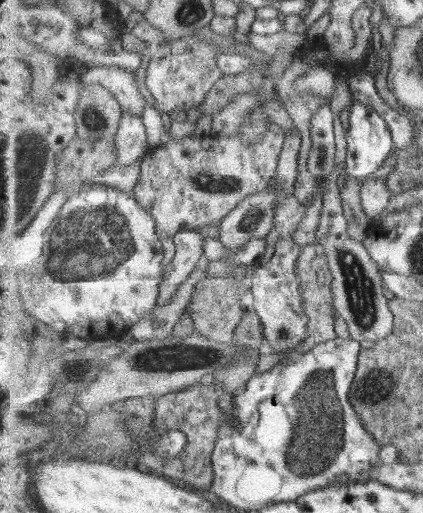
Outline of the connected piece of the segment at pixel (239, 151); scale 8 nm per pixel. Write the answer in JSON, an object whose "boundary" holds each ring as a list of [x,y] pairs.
{"boundary":[[[198,106],[176,108],[176,110],[168,110],[168,112],[160,110],[160,116],[166,120],[169,118],[172,122],[174,132],[170,132],[170,138],[167,138],[167,141],[159,147],[160,154],[158,154],[158,148],[152,149],[150,153],[146,154],[146,158],[141,164],[140,180],[134,190],[136,200],[154,216],[160,236],[173,237],[184,229],[197,229],[220,222],[244,198],[248,198],[256,192],[266,192],[270,187],[270,182],[276,176],[278,160],[280,160],[280,154],[284,150],[284,140],[286,140],[285,129],[278,124],[271,123],[268,132],[264,134],[264,140],[256,146],[248,146],[248,144],[244,144],[239,131],[232,136],[224,137],[212,133],[212,126],[206,126],[206,122],[202,122],[202,126],[198,126],[200,124],[198,119],[204,115],[205,113]]]}

